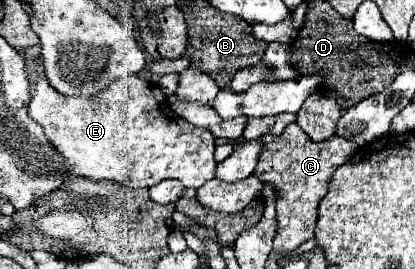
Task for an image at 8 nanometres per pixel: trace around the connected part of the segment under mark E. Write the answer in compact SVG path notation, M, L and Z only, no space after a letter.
M40 74L28 114L44 128L76 176L112 180L128 188L150 188L166 178L180 180L186 188L200 188L216 176L212 132L172 112L162 90L138 76L114 80L92 98L70 98L54 90Z

